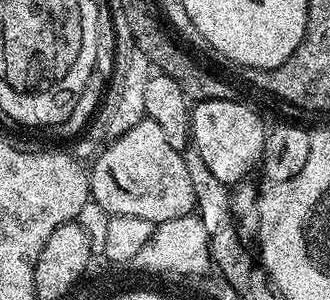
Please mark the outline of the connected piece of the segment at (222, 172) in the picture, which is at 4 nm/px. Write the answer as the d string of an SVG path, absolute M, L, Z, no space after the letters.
M201 100L192 109L191 143L202 156L206 167L227 186L235 186L252 172L252 167L261 163L264 155L266 127L260 116L248 104L234 100Z

